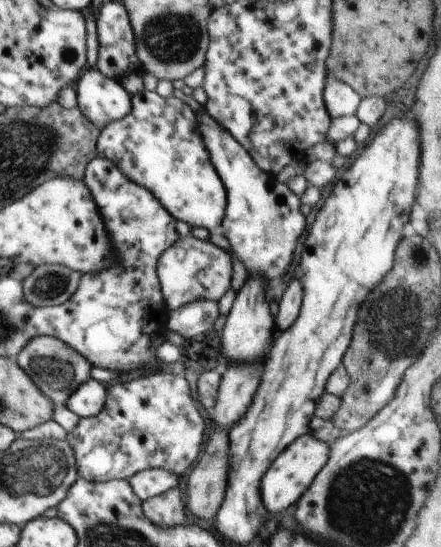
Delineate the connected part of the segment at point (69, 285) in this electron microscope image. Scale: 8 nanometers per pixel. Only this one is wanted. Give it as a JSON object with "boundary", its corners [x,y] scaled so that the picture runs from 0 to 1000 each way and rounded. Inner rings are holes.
{"boundary":[[[95,483],[57,510],[45,510],[54,547],[77,561],[141,558],[177,528],[186,501],[127,483]]]}

